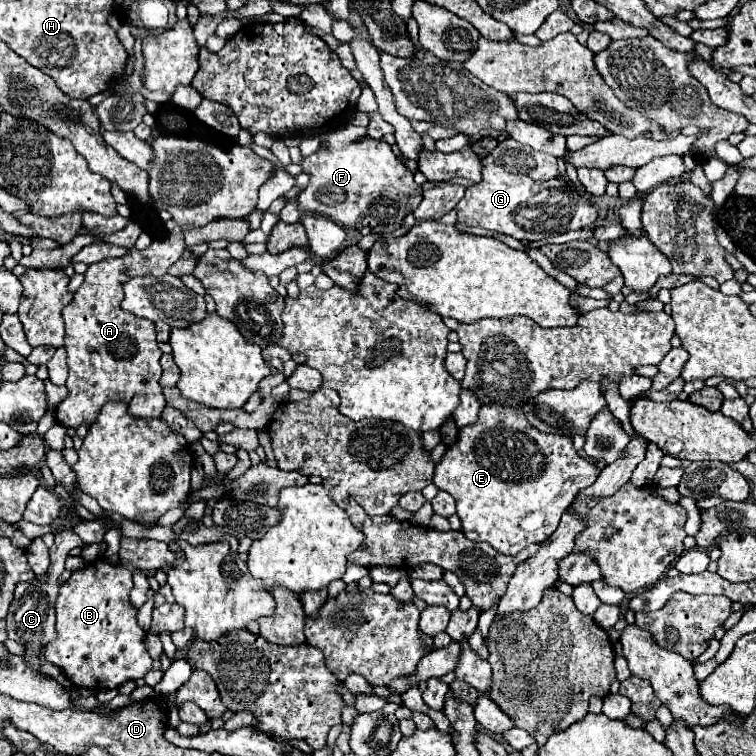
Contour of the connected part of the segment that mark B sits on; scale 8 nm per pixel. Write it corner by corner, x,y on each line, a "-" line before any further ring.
123,538
119,564
97,558
83,570
71,574
55,602
57,638
43,648
43,656
59,666
75,688
111,690
127,680
143,678
151,670
151,656
145,648
145,630
137,624
137,610
129,602
133,588
133,572
159,570
163,564
173,564
175,554
165,542

